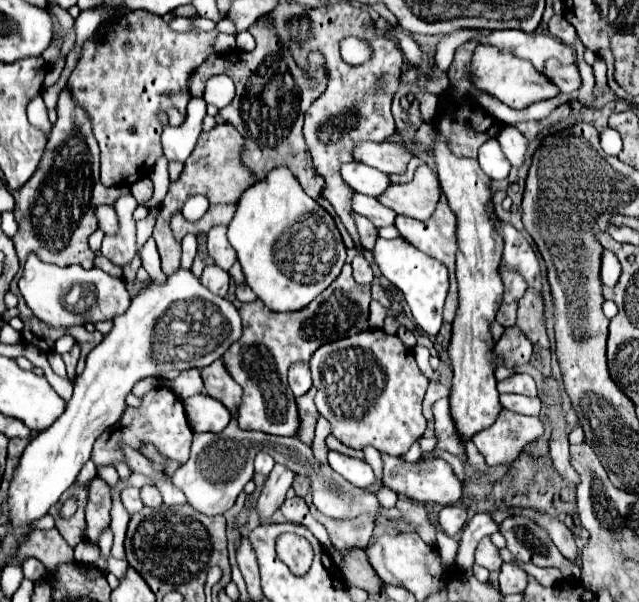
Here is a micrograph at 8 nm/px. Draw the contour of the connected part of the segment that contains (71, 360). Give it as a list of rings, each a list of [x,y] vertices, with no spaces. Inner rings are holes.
[[[75,344],[71,352],[63,354],[63,360],[65,360],[65,364],[67,364],[67,376],[69,376],[69,380],[73,382],[73,380],[75,380],[75,366],[77,366],[77,360],[79,360],[79,346]]]

